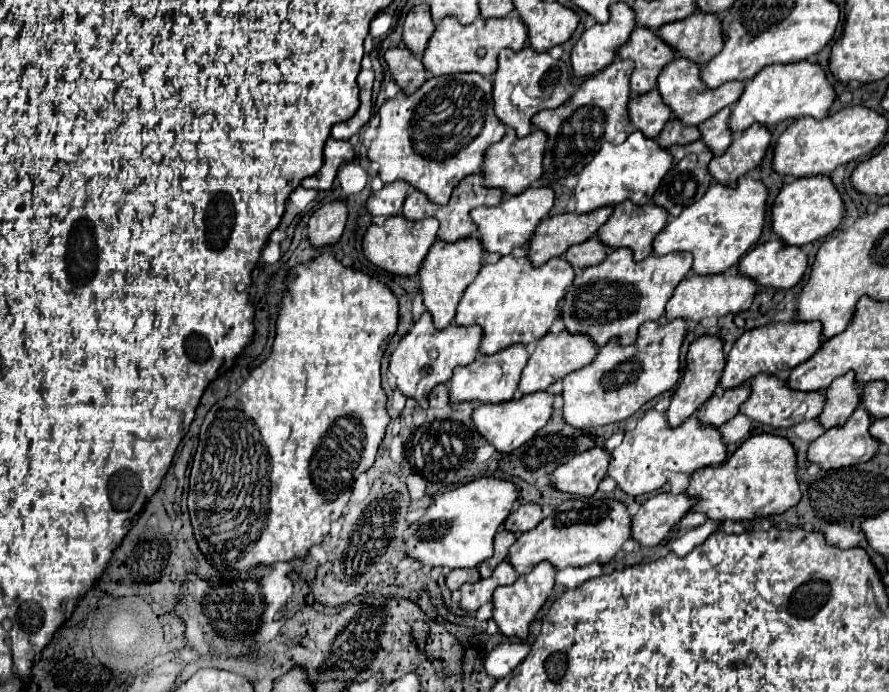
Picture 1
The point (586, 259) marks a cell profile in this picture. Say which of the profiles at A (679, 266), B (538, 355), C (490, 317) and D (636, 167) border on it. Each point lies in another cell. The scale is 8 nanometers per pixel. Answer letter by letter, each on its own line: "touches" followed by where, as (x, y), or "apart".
A: touches (595, 264)
B: apart
C: touches (569, 263)
D: apart

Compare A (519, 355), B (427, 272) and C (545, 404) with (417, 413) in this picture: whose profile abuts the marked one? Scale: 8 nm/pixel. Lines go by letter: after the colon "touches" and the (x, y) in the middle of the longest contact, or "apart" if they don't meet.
A: touches (456, 404)
B: apart
C: touches (474, 425)

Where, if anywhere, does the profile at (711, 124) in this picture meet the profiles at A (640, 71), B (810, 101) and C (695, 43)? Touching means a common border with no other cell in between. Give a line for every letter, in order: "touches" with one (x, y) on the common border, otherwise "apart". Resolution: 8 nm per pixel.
A: apart
B: touches (726, 123)
C: apart

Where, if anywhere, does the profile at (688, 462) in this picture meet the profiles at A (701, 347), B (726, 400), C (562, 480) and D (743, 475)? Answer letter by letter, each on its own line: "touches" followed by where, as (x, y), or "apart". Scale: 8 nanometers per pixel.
A: touches (675, 426)
B: touches (703, 424)
C: touches (608, 465)
D: touches (706, 467)

